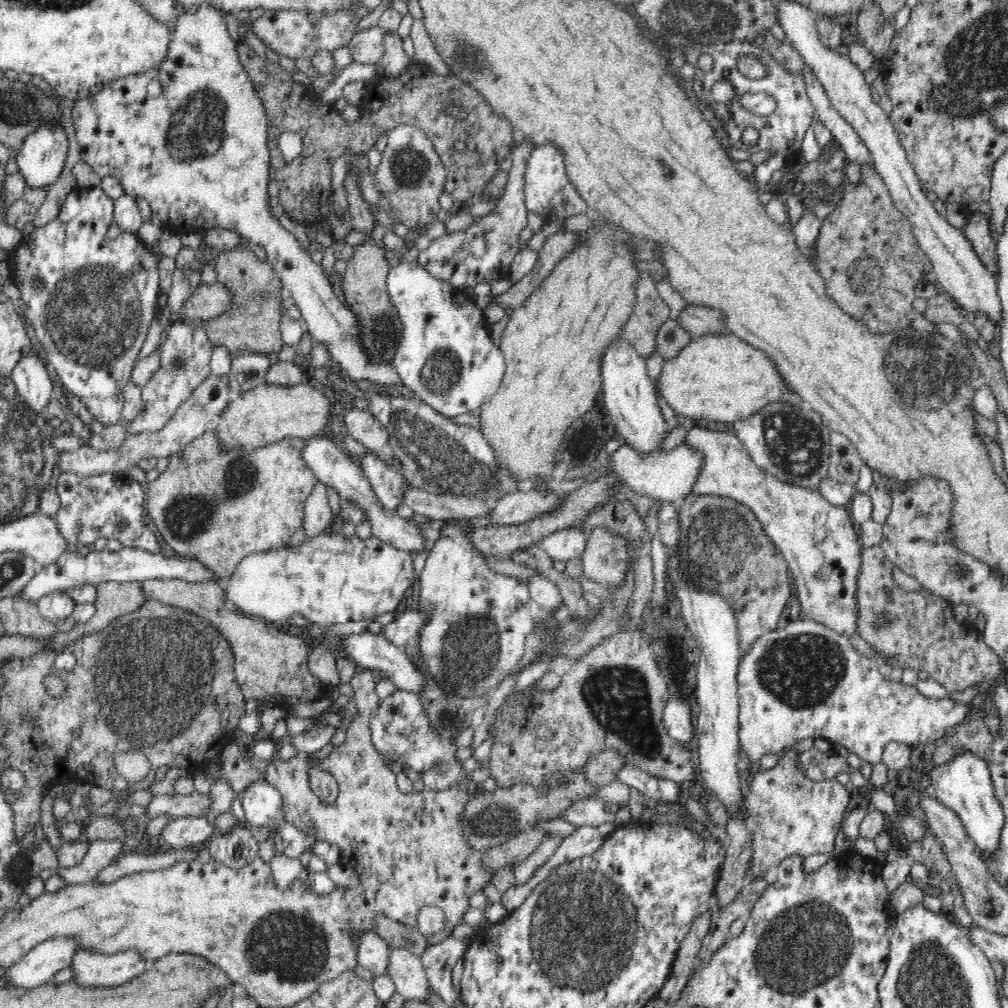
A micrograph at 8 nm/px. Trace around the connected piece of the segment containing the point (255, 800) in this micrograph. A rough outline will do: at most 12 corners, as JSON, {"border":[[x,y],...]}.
{"border":[[266,780],[240,794],[248,826],[278,831],[283,797]]}

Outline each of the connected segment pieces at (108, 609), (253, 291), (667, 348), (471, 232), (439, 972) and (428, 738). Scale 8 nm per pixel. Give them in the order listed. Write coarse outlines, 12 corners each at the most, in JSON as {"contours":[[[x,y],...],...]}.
{"contours":[[[140,584],[96,585],[95,616],[65,633],[48,648],[63,650],[82,636],[104,631],[112,620],[142,605]],[[248,248],[211,250],[233,306],[201,322],[214,347],[276,355],[282,284]],[[668,319],[655,334],[657,354],[674,358],[690,332]],[[512,145],[492,213],[421,250],[432,277],[467,289],[506,278],[523,247],[536,145]],[[448,938],[421,957],[429,986],[448,1005],[461,1002],[452,968],[468,946]],[[408,691],[381,699],[369,727],[388,761],[427,790],[473,787],[456,740],[431,729]]]}

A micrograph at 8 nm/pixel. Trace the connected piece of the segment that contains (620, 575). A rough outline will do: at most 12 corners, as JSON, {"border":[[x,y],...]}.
{"border":[[603,526],[588,534],[582,575],[617,587],[629,542]]}

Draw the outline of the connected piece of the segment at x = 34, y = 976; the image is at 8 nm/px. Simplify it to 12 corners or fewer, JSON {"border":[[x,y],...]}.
{"border":[[75,938],[44,940],[8,969],[7,987],[49,983],[71,966]]}

